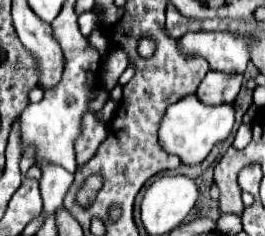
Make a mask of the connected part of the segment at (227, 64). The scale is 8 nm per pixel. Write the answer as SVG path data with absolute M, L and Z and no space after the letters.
M197 32L177 40L179 52L185 56L201 56L217 72L245 72L249 62L249 36L231 32Z

